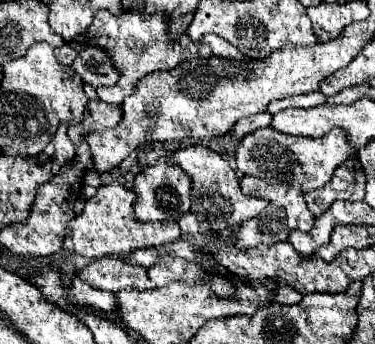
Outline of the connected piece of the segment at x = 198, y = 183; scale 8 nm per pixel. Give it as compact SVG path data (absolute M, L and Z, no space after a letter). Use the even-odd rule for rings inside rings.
M189 146L185 150L177 150L171 160L181 166L189 178L193 180L193 200L191 200L191 212L207 222L211 226L211 230L231 230L239 224L243 224L245 220L251 220L255 216L259 216L259 212L269 204L265 198L255 198L255 196L247 196L241 192L239 186L239 178L235 174L235 170L229 166L227 160L223 160L217 152L213 152L207 146Z

